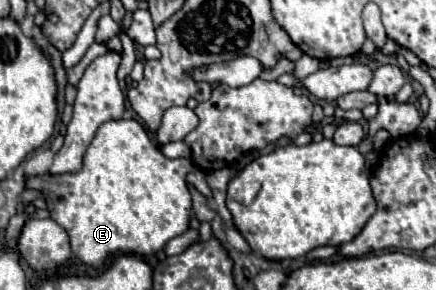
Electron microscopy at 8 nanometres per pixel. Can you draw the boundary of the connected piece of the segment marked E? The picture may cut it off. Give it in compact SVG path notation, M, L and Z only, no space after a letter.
M111 120L103 124L93 138L87 154L83 158L83 168L75 174L61 176L39 176L29 182L29 186L39 188L49 204L51 218L65 228L71 238L73 254L93 266L101 268L107 258L119 254L151 256L165 248L165 244L189 230L191 216L191 194L185 182L185 176L193 170L191 158L165 158L161 150L149 140L147 132L137 120Z

